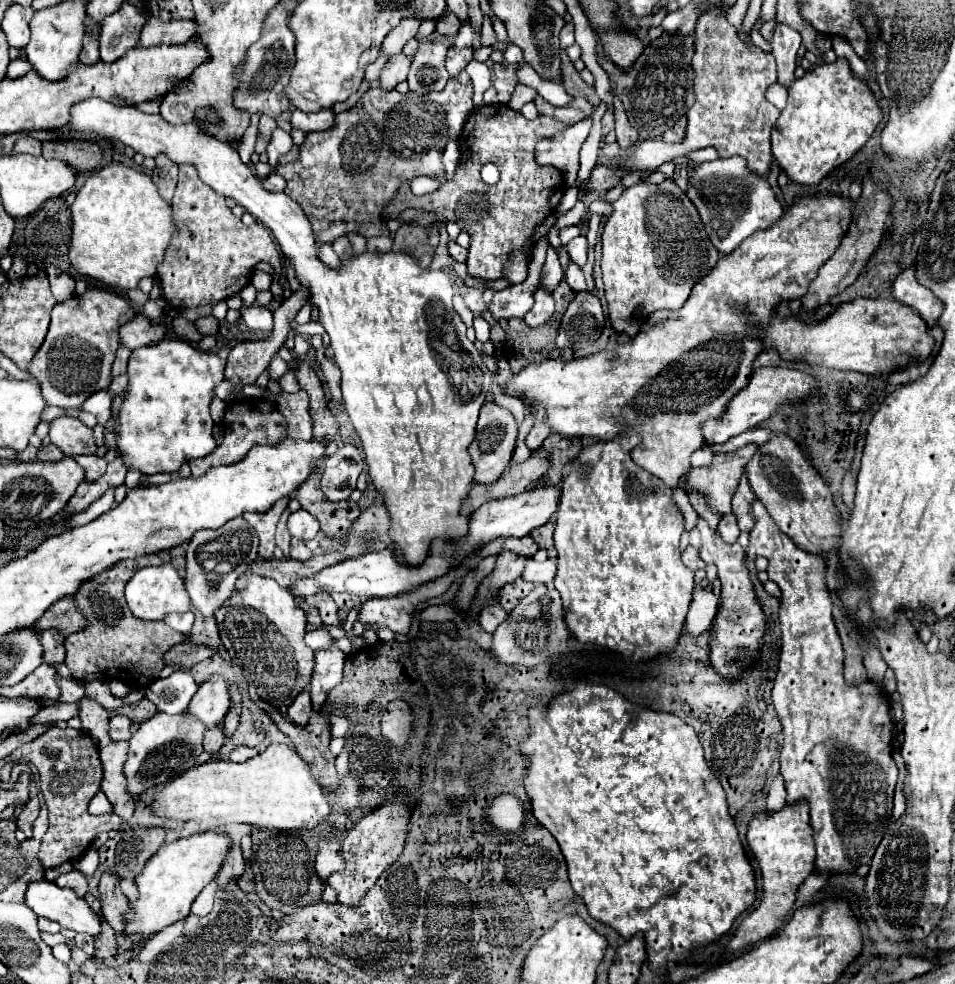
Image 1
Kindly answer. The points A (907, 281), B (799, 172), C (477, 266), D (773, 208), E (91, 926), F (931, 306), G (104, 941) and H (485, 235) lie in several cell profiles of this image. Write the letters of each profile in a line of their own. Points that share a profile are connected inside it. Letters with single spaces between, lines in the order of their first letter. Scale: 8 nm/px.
A F
B
C H
D
E
G

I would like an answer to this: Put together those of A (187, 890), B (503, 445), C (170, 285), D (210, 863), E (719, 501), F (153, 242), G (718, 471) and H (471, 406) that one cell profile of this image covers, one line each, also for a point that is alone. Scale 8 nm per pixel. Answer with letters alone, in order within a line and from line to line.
A D
B
C
E G
F
H

